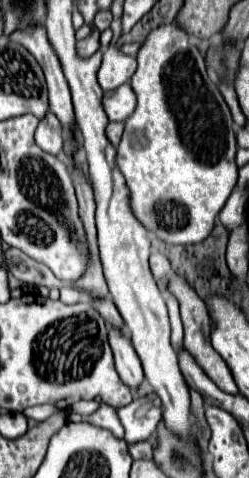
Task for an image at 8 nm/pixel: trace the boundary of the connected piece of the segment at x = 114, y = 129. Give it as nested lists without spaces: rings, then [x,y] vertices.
[[[110,122],[106,130],[108,130],[108,140],[114,146],[118,146],[120,140],[122,140],[122,134],[124,134],[124,122]]]

